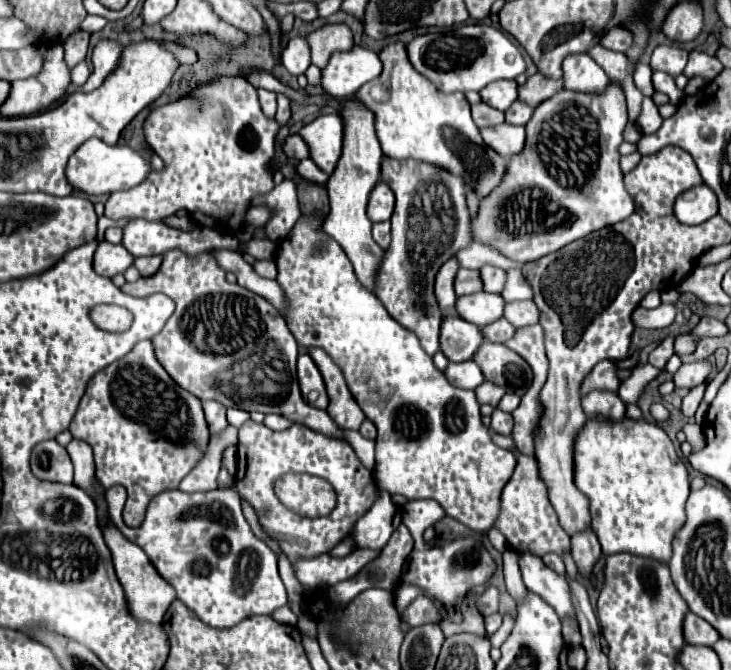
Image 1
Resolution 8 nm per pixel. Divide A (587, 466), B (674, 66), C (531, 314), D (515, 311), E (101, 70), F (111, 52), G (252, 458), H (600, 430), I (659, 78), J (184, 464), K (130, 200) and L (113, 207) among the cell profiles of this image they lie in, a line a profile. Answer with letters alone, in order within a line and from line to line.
A H
B
C D
E F
G
I
J
K L

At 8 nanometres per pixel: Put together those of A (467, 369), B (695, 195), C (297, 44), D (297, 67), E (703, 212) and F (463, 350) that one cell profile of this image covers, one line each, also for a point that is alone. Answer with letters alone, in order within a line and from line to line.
A
B E
C D
F

